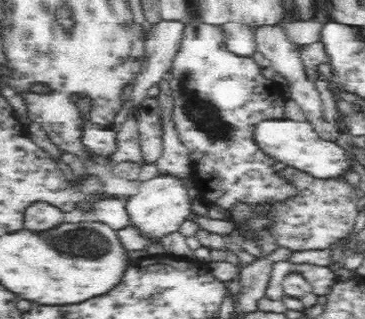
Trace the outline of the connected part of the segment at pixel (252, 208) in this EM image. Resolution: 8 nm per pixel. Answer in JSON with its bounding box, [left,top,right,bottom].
[169,22,299,249]

